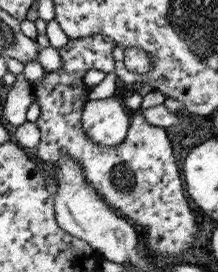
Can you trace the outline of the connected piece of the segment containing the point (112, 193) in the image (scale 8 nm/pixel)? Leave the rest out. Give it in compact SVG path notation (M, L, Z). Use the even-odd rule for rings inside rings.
M101 33L68 40L65 46L57 49L57 53L61 56L62 67L57 72L43 72L41 80L36 84L29 82L33 101L40 108L40 114L34 122L40 132L39 153L43 159L48 159L50 162L57 161L57 157L61 153L75 159L81 165L83 177L90 187L94 188L94 192L99 194L103 203L113 210L119 210L121 214L127 214L127 218L130 221L135 220L135 224L149 228L149 230L145 230L147 232L147 244L149 244L147 251L150 251L152 256L176 256L186 252L192 246L195 232L198 229L195 222L195 210L189 208L185 196L183 196L181 178L179 178L165 128L147 124L141 114L132 112L128 132L117 146L93 144L93 140L89 140L81 128L81 111L83 111L83 105L87 101L87 88L83 84L83 73L91 69L100 70L105 74L111 71L115 72L111 57L111 50L115 46L113 39L109 39Z

